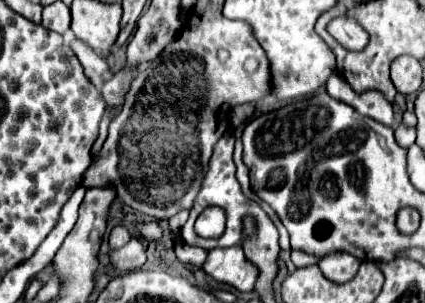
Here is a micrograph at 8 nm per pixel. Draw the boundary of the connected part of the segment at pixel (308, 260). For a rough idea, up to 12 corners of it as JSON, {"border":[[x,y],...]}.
{"border":[[299,250],[291,252],[291,260],[297,268],[319,262],[315,256]]}

